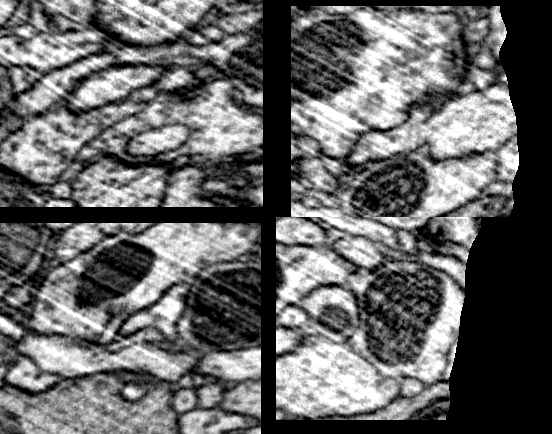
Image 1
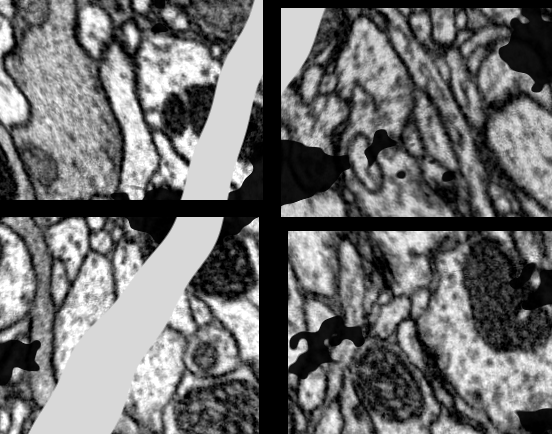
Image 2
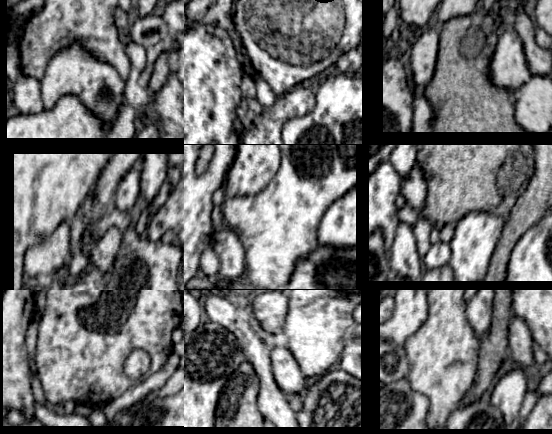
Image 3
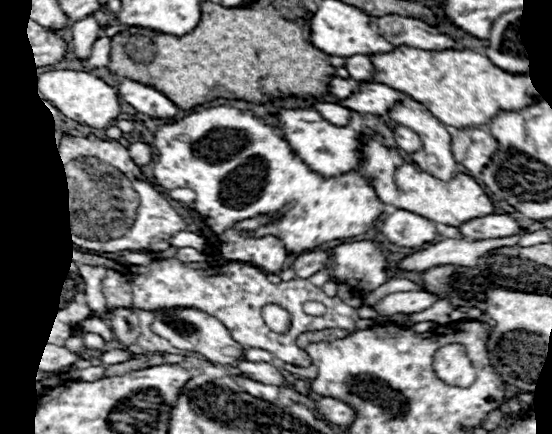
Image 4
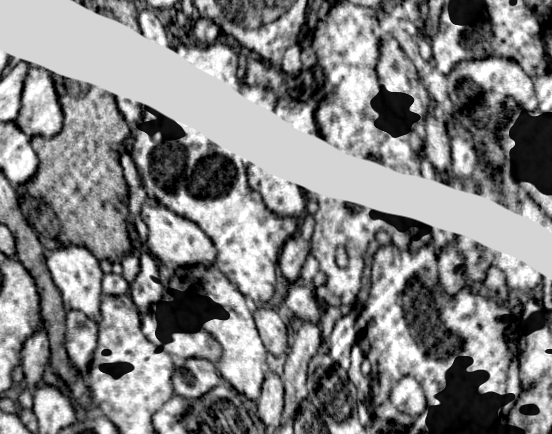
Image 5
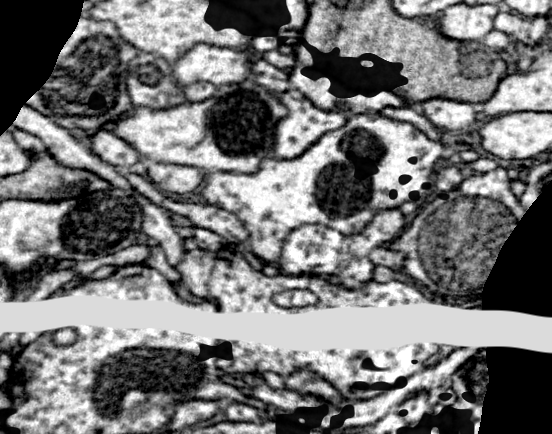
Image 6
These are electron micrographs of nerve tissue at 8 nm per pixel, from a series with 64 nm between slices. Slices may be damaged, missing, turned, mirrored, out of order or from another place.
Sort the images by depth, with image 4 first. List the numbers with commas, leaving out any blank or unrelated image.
4, 5, 3, 6, 2, 1

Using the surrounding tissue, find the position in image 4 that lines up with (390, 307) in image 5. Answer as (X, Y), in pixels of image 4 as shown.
(360, 355)

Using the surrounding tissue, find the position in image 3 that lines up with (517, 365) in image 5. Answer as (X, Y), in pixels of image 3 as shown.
(29, 342)

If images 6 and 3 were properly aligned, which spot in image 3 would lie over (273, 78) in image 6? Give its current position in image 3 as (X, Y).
(406, 238)

